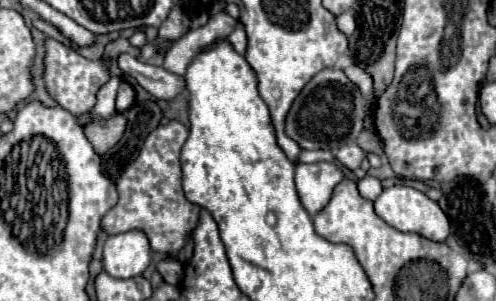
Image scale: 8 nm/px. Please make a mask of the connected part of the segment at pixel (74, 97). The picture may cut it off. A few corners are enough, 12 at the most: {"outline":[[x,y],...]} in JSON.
{"outline":[[47,38],[49,94],[73,116],[89,114],[109,80],[87,60]]}

